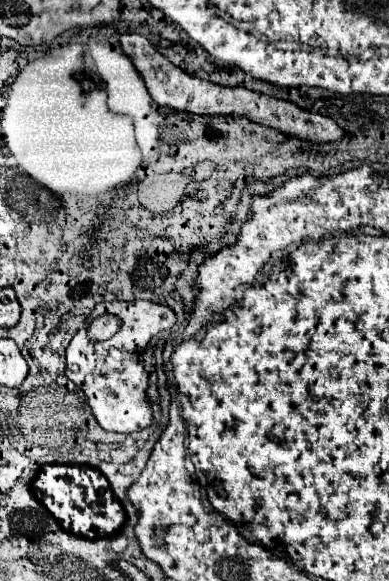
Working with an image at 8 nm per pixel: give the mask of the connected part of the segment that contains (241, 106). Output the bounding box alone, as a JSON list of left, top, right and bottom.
[120,34,344,144]

